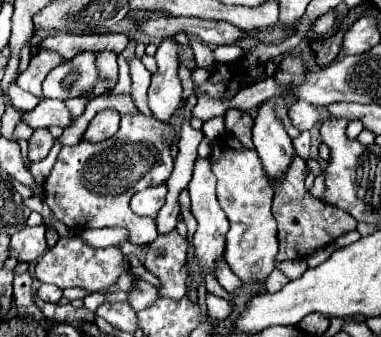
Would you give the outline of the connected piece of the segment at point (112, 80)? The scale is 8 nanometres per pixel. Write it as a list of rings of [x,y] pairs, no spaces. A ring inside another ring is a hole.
[[[102,51],[96,53],[96,69],[99,80],[93,89],[86,93],[84,97],[94,98],[110,91],[118,80],[118,63],[116,63],[116,53],[114,51]]]

